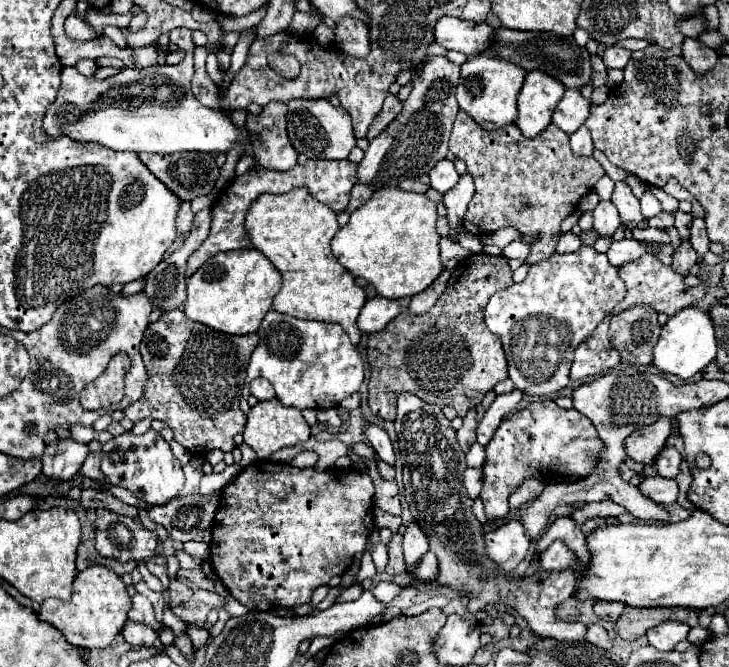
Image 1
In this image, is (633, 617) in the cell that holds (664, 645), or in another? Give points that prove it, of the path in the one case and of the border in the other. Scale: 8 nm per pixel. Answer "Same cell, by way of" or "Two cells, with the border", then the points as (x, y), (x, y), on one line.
Two cells, with the border (645, 636), (646, 632), (650, 628), (656, 627), (657, 625), (663, 624), (667, 621), (685, 622), (686, 624), (689, 624), (691, 627)

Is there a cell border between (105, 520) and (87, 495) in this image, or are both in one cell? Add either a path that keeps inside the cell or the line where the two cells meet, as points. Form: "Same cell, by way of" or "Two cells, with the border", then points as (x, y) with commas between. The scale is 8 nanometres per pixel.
Two cells, with the border (96, 509), (107, 508), (108, 510), (112, 510), (112, 512), (117, 512), (118, 514), (124, 516), (131, 516), (136, 520), (139, 519)

